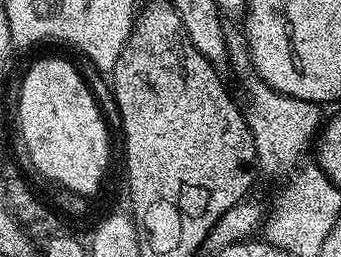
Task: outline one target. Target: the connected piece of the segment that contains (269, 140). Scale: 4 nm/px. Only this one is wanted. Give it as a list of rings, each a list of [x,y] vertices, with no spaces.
[[[248,74],[244,80],[244,88],[248,91],[246,119],[254,138],[259,171],[263,175],[265,172],[268,176],[280,176],[283,172],[294,171],[300,164],[304,143],[308,139],[311,141],[321,127],[321,105],[306,102],[302,98],[290,98],[286,94],[274,90],[255,74]]]

